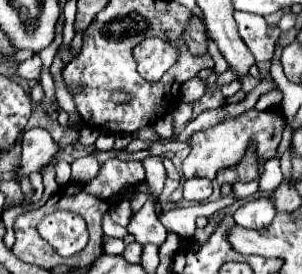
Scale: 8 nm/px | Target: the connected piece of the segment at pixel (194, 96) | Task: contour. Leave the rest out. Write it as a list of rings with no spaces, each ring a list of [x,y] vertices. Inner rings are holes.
[[[193,78],[189,82],[185,82],[181,86],[181,100],[183,102],[197,102],[199,98],[203,98],[207,92],[207,86],[205,86],[205,80],[201,78]]]

